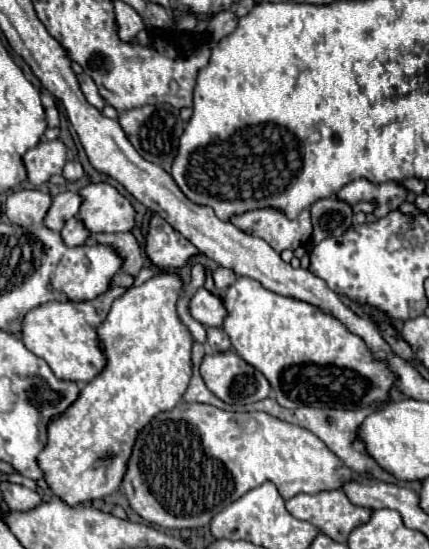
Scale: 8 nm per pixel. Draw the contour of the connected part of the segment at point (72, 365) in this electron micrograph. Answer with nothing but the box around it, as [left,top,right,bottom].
[21,287,125,383]

